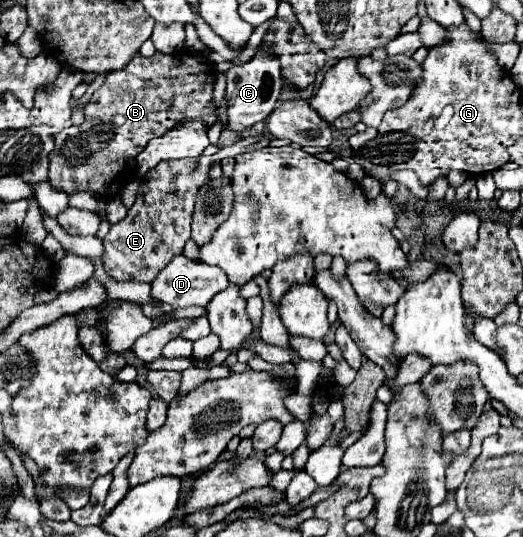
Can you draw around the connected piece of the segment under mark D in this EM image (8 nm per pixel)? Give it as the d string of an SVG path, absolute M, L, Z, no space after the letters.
M177 255L169 267L165 267L157 279L151 283L151 297L161 303L169 303L173 307L187 307L187 305L207 305L219 291L229 285L227 275L219 267L211 267L205 263L191 261L183 255Z

